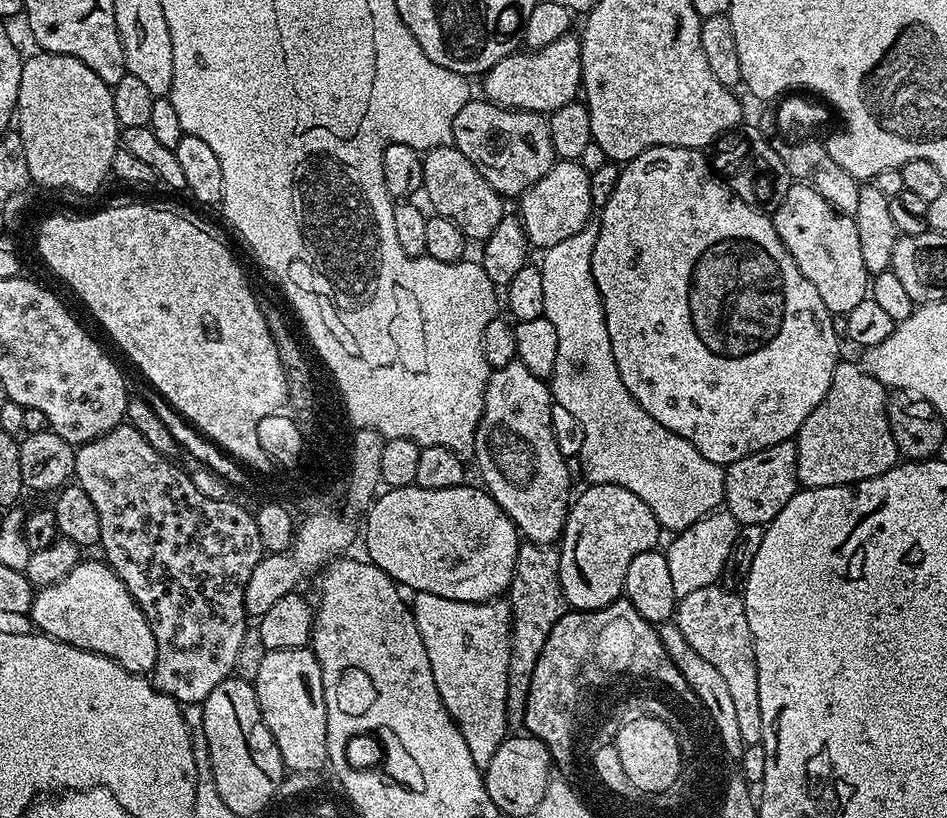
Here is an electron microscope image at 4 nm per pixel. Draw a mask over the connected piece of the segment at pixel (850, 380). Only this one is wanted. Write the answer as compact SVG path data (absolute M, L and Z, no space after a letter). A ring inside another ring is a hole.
M859 363L836 365L826 398L802 422L796 442L796 479L800 488L856 484L886 474L901 459L888 421L889 389Z

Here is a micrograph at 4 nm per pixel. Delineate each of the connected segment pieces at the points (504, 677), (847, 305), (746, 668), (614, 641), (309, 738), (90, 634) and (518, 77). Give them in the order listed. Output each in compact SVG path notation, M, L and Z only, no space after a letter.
M417 592L411 598L412 617L418 626L418 634L422 634L422 646L426 646L430 670L434 670L434 686L438 686L438 694L450 718L458 726L462 738L466 738L466 746L470 746L470 758L474 758L476 764L485 766L497 753L502 738L510 732L508 671L512 645L512 610L509 601L497 598L486 604L475 604L438 598L438 594L425 592Z
M799 182L789 183L783 196L784 204L790 211L812 212L812 216L805 220L792 216L789 220L776 224L776 232L794 258L798 270L802 270L806 278L810 278L814 290L818 290L829 312L846 314L854 310L858 302L869 299L870 296L870 273L866 270L866 262L862 262L862 246L858 242L855 219L834 211L830 202L822 198L822 194Z
M715 583L702 590L694 590L694 594L679 597L674 623L695 653L706 658L723 675L745 745L758 744L762 741L762 709L758 703L758 666L750 622L746 622L743 595L731 587L720 587L719 583Z
M623 598L592 612L565 611L564 616L554 622L554 630L550 630L550 638L546 638L542 654L538 654L534 678L530 678L523 727L527 735L540 739L548 747L557 769L570 767L574 760L574 753L566 750L568 713L572 696L576 696L576 688L580 688L580 684L600 680L604 672L613 672L616 678L623 677L625 672L628 676L657 680L665 689L680 688L680 692L688 696L690 688L684 688L687 680L680 680L682 673L671 661L657 629L657 625L642 618L632 603Z
M311 647L267 651L254 681L262 718L282 754L288 772L321 771L328 764L326 702L322 670Z
M81 559L70 574L39 589L32 597L30 615L43 635L110 658L127 672L148 674L156 667L158 646L150 622L146 622L122 578L103 559Z
M579 35L563 36L558 42L535 50L517 50L483 73L483 80L483 99L498 107L543 114L557 112L562 106L573 103L582 88Z

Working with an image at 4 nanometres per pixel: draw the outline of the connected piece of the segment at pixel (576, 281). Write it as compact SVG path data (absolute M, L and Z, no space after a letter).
M589 222L578 234L543 251L542 262L538 267L542 274L542 287L545 291L544 316L554 325L558 337L558 353L555 368L550 377L553 401L565 407L578 418L582 426L582 450L578 457L588 484L617 484L642 498L654 514L661 529L675 534L694 526L704 516L709 516L724 504L724 468L702 458L686 438L666 430L662 422L654 422L642 406L626 390L622 374L614 362L614 350L610 346L610 334L604 321L602 298L592 273L592 251L598 242L599 223Z

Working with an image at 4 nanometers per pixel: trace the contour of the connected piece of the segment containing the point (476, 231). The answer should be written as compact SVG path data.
M445 146L442 148L431 148L429 152L423 153L424 158L424 187L423 195L428 195L428 200L432 203L431 211L435 215L446 218L462 230L462 234L469 241L477 240L483 242L494 234L494 229L498 227L498 222L506 214L504 208L505 201L500 193L495 192L482 178L482 174L462 154L455 146Z

